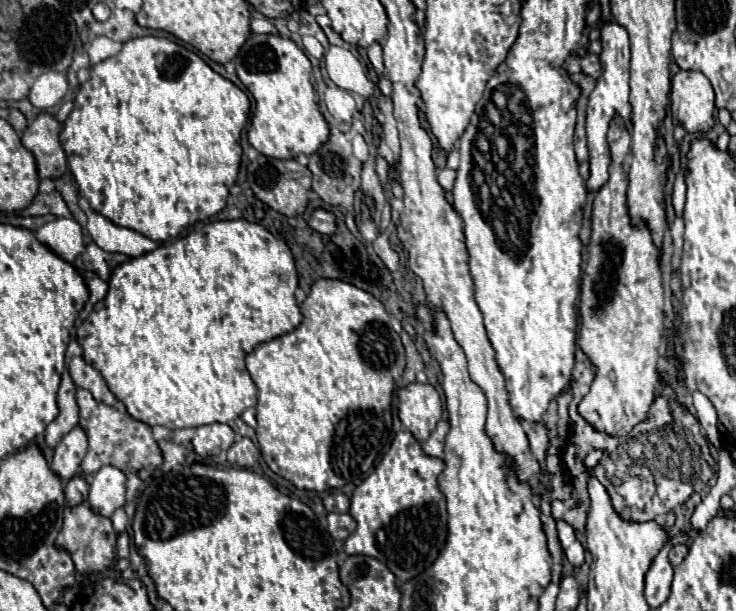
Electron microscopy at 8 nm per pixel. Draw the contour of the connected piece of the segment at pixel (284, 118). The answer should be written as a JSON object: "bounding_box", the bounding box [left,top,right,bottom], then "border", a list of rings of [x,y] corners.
{"bounding_box":[234,35,330,159],"border":[[[250,35],[238,51],[234,65],[238,79],[256,99],[256,109],[248,129],[250,145],[258,153],[274,159],[294,159],[300,153],[310,155],[318,151],[330,131],[314,99],[310,83],[312,65],[304,51],[286,37]]]}

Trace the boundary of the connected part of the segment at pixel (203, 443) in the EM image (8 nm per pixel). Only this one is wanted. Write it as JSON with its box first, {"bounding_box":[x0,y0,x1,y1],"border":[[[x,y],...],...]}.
{"bounding_box":[192,423,234,457],"border":[[[212,423],[194,429],[192,447],[200,457],[210,457],[218,455],[220,451],[228,451],[232,443],[234,443],[234,431],[230,429],[230,425]]]}

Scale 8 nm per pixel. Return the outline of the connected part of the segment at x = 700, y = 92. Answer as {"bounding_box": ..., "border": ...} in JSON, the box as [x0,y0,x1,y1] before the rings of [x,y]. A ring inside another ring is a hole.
{"bounding_box":[670,71,714,133],"border":[[[678,71],[672,77],[670,111],[688,133],[708,133],[714,127],[714,89],[698,71]]]}

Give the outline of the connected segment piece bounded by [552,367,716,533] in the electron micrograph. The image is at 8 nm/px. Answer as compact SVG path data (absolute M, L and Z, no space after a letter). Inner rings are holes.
M586 367L572 387L574 399L572 399L568 411L570 411L570 419L572 419L574 427L572 427L572 437L568 439L568 445L566 445L568 453L564 457L566 459L564 465L566 465L568 473L572 475L572 493L564 501L558 501L558 499L552 501L552 517L554 519L566 519L576 531L586 533L586 517L588 517L586 481L588 481L590 473L594 473L598 481L610 483L604 487L610 495L614 511L622 519L628 519L632 523L644 523L644 521L652 521L658 515L666 515L676 505L682 505L692 493L702 491L708 485L710 477L716 471L716 463L710 455L710 449L708 449L706 437L702 435L700 423L686 409L682 409L676 403L672 389L666 387L662 391L662 395L654 399L648 419L644 423L636 425L636 433L640 433L640 435L630 433L626 437L626 441L622 441L618 447L616 437L608 437L608 435L594 431L578 415L578 403L590 391L592 379L594 379L594 367ZM668 391L670 391L670 397L668 397ZM596 449L602 449L604 455L608 455L614 461L616 471L604 471L604 459L600 459L600 463L592 471L588 471L588 467L584 467L584 455L588 455L590 451L596 451ZM574 501L580 501L578 509L572 509Z

